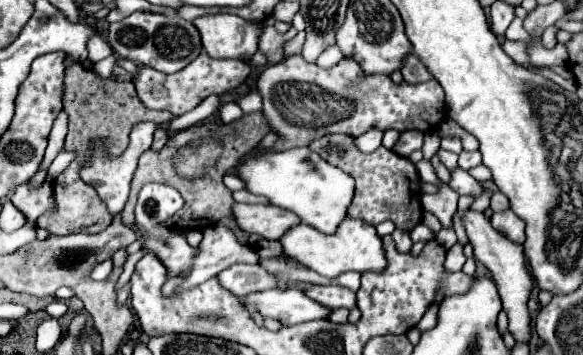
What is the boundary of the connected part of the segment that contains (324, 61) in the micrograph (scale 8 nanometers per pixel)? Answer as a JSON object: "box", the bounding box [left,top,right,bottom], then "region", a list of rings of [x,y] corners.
{"box":[316,45,342,67],"region":[[[332,45],[332,47],[328,47],[328,49],[319,56],[316,64],[320,67],[334,67],[334,65],[338,65],[340,61],[342,61],[342,53],[340,53],[338,45]]]}

